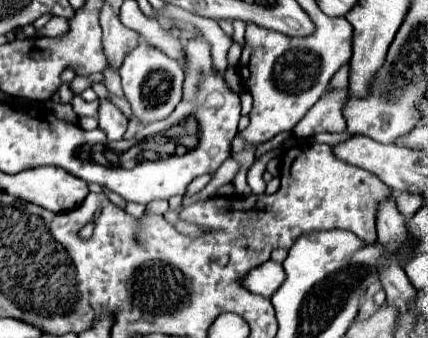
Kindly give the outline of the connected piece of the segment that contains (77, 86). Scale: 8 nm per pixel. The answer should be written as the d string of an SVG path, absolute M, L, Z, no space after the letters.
M95 73L86 77L77 75L69 85L75 94L81 94L84 90L96 83L104 83L104 76L102 73Z

